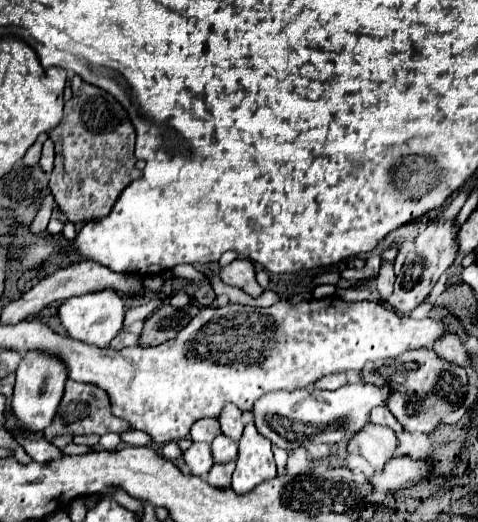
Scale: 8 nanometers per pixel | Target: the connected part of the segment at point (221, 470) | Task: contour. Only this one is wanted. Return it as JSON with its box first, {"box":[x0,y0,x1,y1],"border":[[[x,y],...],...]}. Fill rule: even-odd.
{"box":[208,461,236,489],"border":[[[230,461],[230,463],[216,463],[210,473],[208,473],[208,483],[210,485],[218,485],[218,489],[228,489],[230,487],[230,477],[234,473],[234,467],[236,463]]]}

